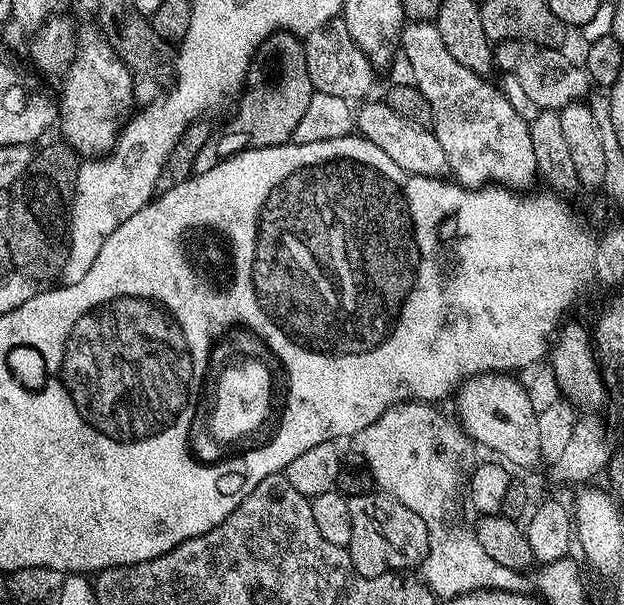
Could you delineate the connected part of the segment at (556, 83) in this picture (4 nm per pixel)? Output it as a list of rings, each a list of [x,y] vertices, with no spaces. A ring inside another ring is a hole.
[[[501,40],[493,48],[493,64],[496,69],[508,72],[519,83],[523,96],[535,108],[558,110],[582,101],[587,91],[592,91],[591,77],[586,67],[569,62],[559,48],[544,48],[542,44],[524,40]]]

